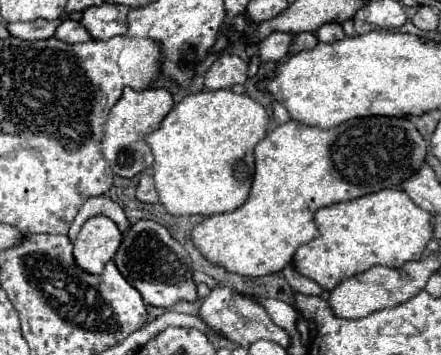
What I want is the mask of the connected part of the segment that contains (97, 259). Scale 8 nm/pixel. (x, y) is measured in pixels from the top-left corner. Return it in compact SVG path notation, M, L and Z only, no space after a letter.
M108 216L90 218L76 242L74 242L74 260L88 274L102 274L108 260L114 258L122 242L122 232Z

